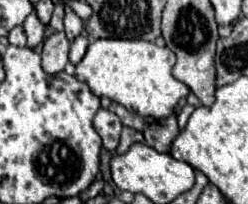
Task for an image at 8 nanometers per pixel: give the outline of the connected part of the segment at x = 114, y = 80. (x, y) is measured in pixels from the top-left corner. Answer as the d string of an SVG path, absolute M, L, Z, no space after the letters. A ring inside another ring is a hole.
M95 39L93 43L89 43L85 57L75 65L75 77L87 83L97 97L109 97L111 101L121 103L129 111L135 111L143 117L163 119L173 113L173 107L181 97L189 95L189 87L171 75L173 65L175 53L171 53L167 47L157 47L155 43L143 39Z

